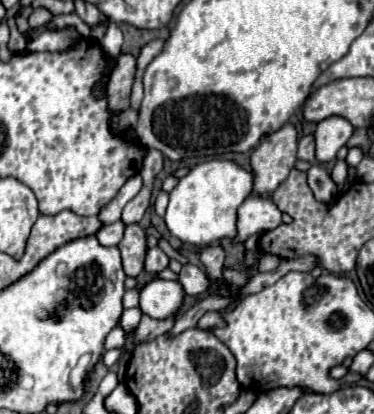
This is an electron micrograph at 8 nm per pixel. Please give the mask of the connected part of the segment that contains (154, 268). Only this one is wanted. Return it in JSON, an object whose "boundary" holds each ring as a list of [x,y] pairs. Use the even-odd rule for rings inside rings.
{"boundary":[[[158,246],[148,249],[144,269],[146,269],[148,273],[158,273],[158,271],[162,271],[162,269],[166,269],[166,267],[168,267],[168,257],[166,257],[166,253]]]}

